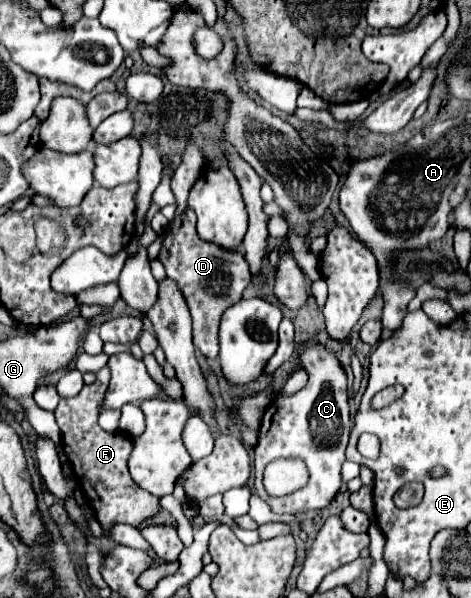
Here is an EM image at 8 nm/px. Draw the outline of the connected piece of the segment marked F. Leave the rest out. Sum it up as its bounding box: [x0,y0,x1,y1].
[54,366,160,534]

